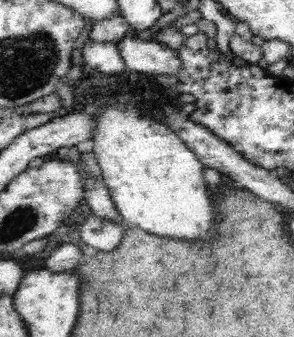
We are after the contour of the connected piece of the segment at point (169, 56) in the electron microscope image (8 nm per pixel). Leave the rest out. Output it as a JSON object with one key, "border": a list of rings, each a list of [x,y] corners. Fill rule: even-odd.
{"border":[[[133,32],[123,36],[116,43],[116,48],[128,72],[171,75],[180,68],[173,48],[155,41],[137,39]]]}

